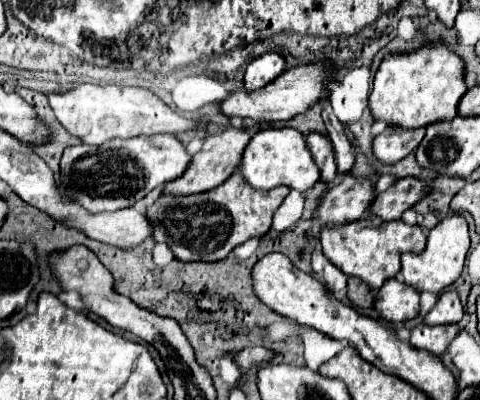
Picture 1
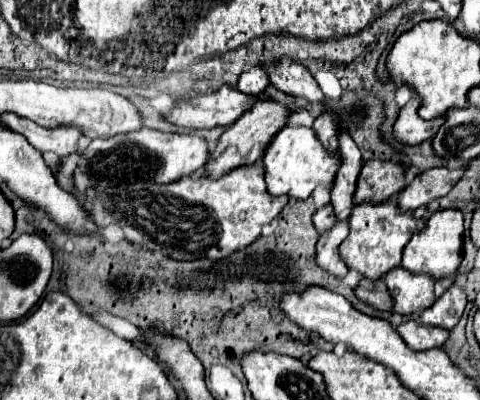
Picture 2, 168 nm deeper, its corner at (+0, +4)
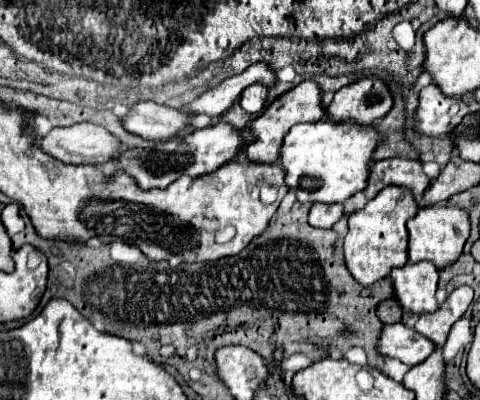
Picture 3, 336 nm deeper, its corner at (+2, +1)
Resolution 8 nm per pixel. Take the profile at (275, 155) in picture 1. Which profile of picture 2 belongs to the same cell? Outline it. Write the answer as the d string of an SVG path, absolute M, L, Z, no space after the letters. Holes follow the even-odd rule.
M286 126L274 136L262 162L266 166L266 186L270 194L286 194L294 196L296 200L306 200L318 186L332 188L334 176L340 168L340 154L328 152L312 128Z

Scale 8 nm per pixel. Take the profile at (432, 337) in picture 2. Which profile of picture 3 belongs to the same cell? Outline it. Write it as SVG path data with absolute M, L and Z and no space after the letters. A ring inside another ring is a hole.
M404 323L384 325L380 333L380 341L378 341L380 355L396 357L406 365L418 365L434 349L436 345L430 339L420 335L416 329L406 327Z

